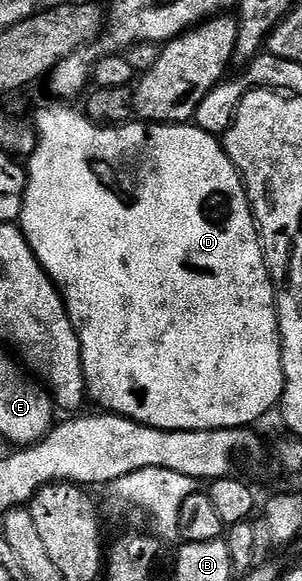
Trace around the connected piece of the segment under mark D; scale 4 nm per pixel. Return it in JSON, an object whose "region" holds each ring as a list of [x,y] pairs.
{"region":[[[52,103],[45,109],[36,113],[36,125],[34,124],[34,148],[27,158],[28,186],[26,187],[26,203],[20,216],[18,225],[24,237],[30,243],[38,263],[48,272],[48,277],[60,291],[64,298],[64,305],[68,308],[68,318],[76,328],[76,334],[80,340],[80,354],[84,364],[84,384],[89,398],[92,397],[100,405],[105,405],[105,410],[113,414],[130,417],[133,421],[139,421],[142,425],[152,425],[155,429],[242,429],[255,426],[255,421],[260,421],[272,408],[281,404],[284,395],[284,364],[282,363],[282,351],[280,350],[280,320],[276,314],[276,286],[272,284],[272,274],[268,268],[268,260],[264,258],[264,243],[260,240],[260,231],[256,224],[256,214],[252,211],[252,200],[248,198],[248,191],[244,188],[244,179],[236,170],[228,154],[224,152],[223,144],[215,136],[205,130],[197,128],[195,124],[182,125],[154,125],[151,123],[129,123],[109,127],[97,125],[83,112],[76,109],[67,109],[67,104]]]}

